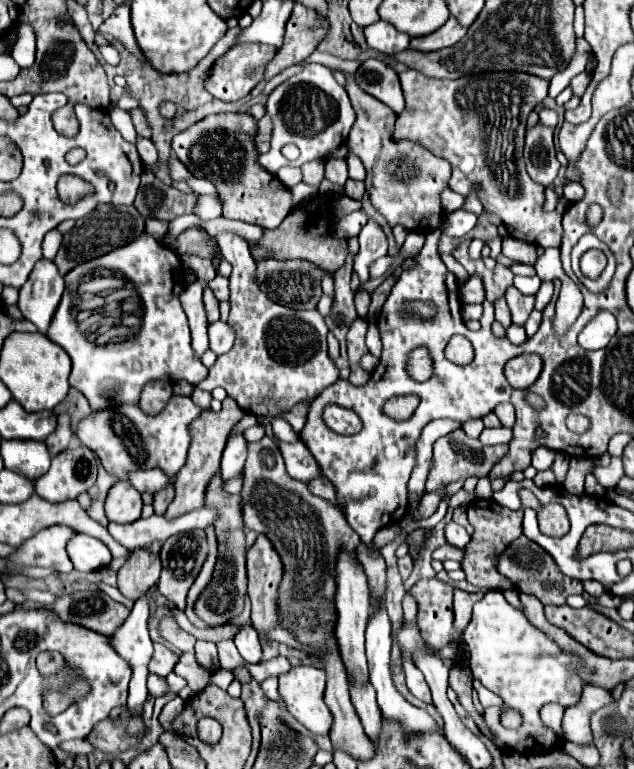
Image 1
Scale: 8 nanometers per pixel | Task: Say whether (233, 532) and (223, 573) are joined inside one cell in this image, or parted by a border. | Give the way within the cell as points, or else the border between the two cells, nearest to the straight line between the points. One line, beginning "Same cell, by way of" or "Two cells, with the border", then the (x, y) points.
Same cell, by way of (229, 553)

